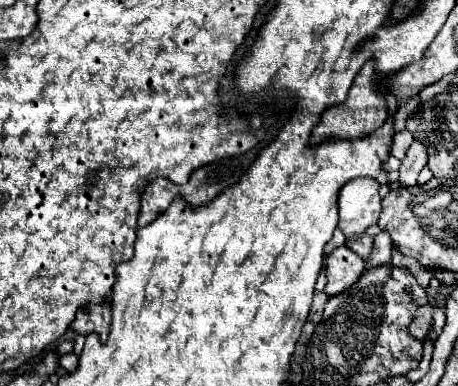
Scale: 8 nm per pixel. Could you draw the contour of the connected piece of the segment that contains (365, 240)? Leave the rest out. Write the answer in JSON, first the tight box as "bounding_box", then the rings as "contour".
{"bounding_box":[346,233,374,259],"contour":[[[366,233],[360,235],[360,237],[356,237],[356,239],[346,239],[346,247],[352,249],[362,259],[366,259],[368,253],[372,253],[372,243],[374,243],[374,239],[370,235],[366,235]]]}

